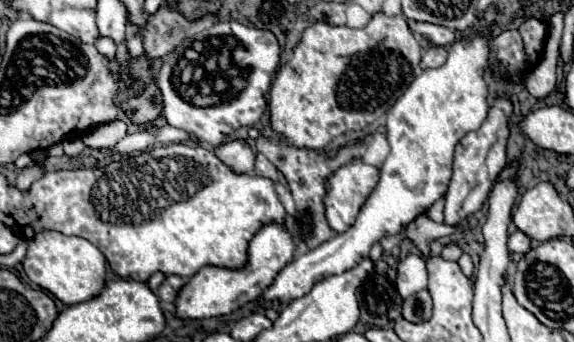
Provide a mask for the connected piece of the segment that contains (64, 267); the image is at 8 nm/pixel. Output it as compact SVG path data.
M55 231L37 235L33 241L27 241L27 257L23 267L33 283L51 291L65 305L91 301L105 287L105 255L93 243L81 237L65 237Z

